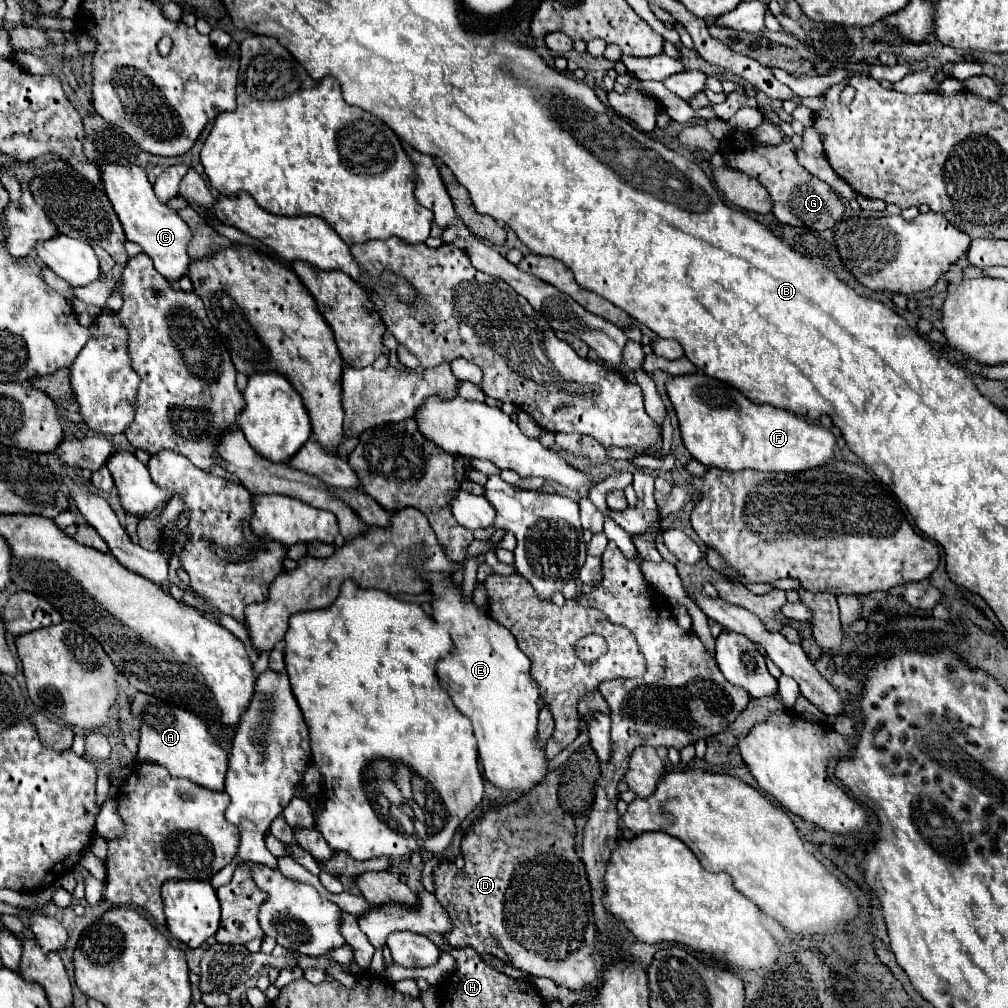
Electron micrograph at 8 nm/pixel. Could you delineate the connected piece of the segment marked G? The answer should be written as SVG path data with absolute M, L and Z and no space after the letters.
M782 142L778 146L750 146L750 148L738 148L734 150L732 144L728 144L722 150L722 156L726 158L726 166L734 168L750 178L756 178L770 194L772 198L772 214L778 222L790 224L790 226L806 226L814 230L826 230L834 228L838 220L844 216L844 204L836 196L836 192L822 182L820 178L806 172L794 156L794 144Z

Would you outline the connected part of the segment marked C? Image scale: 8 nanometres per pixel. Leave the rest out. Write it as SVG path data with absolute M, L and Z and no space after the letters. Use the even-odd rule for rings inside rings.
M100 164L100 180L106 190L106 196L110 198L122 226L126 232L126 238L130 242L136 242L142 246L142 252L146 252L154 260L154 268L166 276L166 280L176 282L180 276L186 274L190 266L188 258L188 244L190 244L190 228L186 222L168 208L164 202L160 202L154 194L152 184L148 182L148 176L144 168L130 164L130 166L120 166L120 164Z

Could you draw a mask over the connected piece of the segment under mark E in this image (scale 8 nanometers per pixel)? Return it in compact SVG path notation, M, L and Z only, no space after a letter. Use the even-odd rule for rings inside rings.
M422 573L432 592L432 616L446 624L452 638L452 654L438 660L436 676L456 708L470 718L478 740L478 754L484 776L502 792L524 790L546 780L548 758L536 742L538 686L530 676L530 660L518 648L508 628L488 616L472 600L466 600L462 586L452 582L452 574Z

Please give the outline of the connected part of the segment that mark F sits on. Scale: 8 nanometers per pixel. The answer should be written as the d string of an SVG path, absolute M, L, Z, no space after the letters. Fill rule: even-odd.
M702 372L674 376L666 382L664 388L676 410L686 450L704 466L716 466L720 470L752 468L760 472L802 472L804 468L816 468L828 460L834 460L836 440L830 430L808 424L788 410L780 410L768 404L754 404L736 388Z

